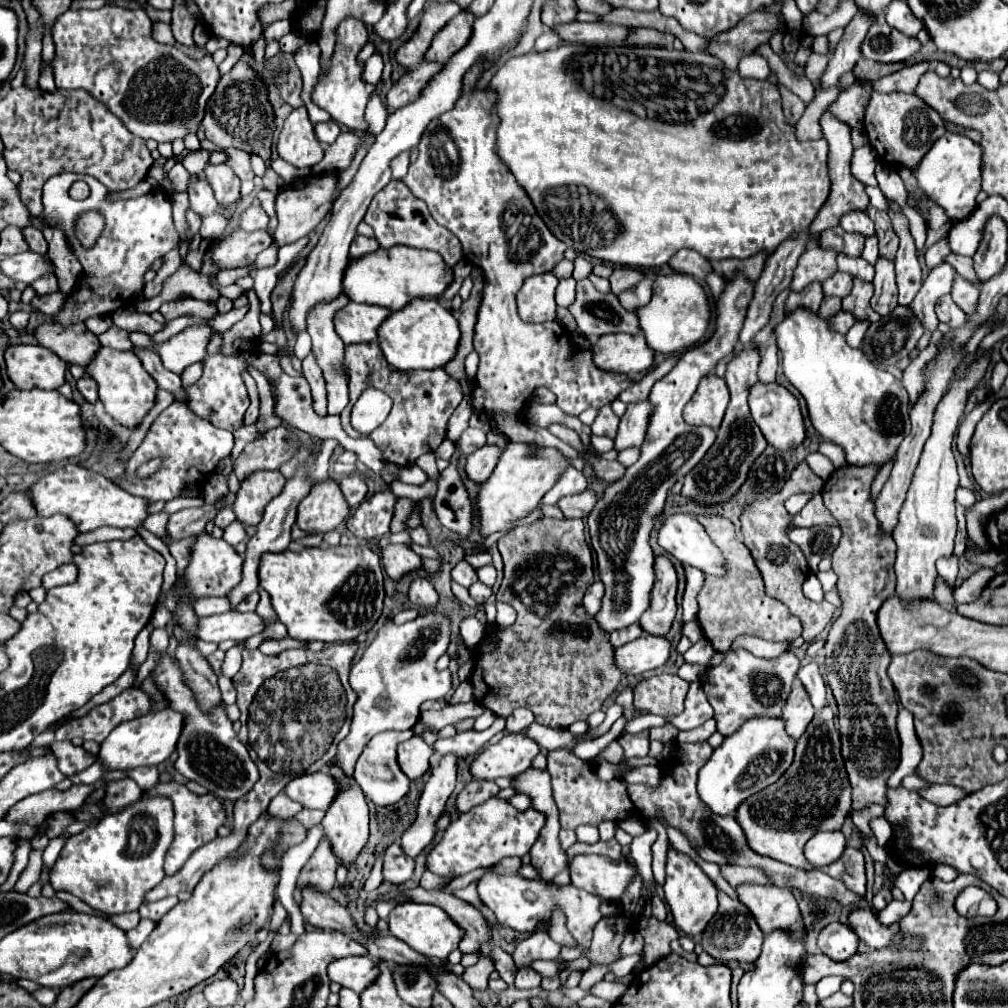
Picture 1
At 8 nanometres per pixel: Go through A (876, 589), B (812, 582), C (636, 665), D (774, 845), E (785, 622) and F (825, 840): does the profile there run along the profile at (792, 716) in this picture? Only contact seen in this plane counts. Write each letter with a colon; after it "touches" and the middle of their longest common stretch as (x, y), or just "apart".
A: apart
B: apart
C: apart
D: touches (807, 726)
E: apart
F: apart

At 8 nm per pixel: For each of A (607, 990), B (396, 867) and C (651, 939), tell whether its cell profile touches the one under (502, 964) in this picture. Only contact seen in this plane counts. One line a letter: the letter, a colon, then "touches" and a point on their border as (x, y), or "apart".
A: apart
B: apart
C: apart

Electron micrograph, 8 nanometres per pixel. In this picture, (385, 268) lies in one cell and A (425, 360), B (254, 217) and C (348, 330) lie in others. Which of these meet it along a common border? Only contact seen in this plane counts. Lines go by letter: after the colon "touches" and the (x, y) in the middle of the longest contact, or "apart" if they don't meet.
A: touches (414, 301)
B: apart
C: touches (372, 304)

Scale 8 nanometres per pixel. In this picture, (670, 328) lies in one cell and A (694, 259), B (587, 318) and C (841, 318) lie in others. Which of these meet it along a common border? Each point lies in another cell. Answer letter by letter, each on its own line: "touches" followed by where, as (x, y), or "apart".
A: touches (689, 274)
B: touches (638, 321)
C: apart

